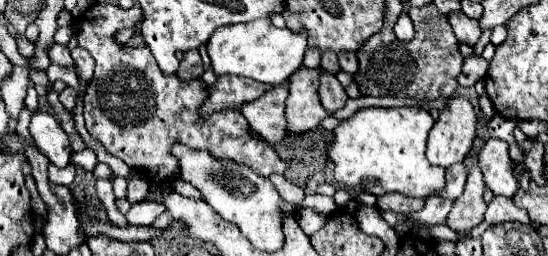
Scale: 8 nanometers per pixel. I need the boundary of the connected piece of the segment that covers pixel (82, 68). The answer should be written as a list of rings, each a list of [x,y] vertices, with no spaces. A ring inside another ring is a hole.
[[[75,48],[75,50],[71,52],[71,58],[73,58],[75,72],[79,74],[79,78],[81,78],[85,84],[89,84],[89,80],[91,80],[91,76],[93,76],[93,68],[95,68],[91,54],[85,52],[83,48]]]

